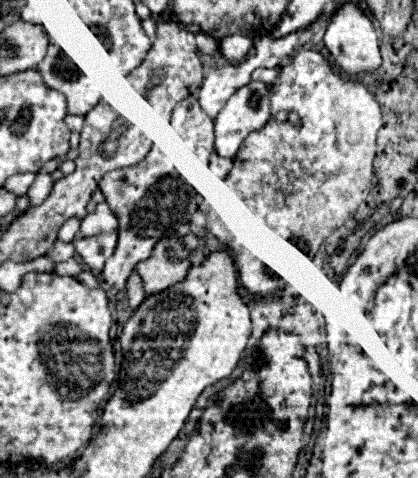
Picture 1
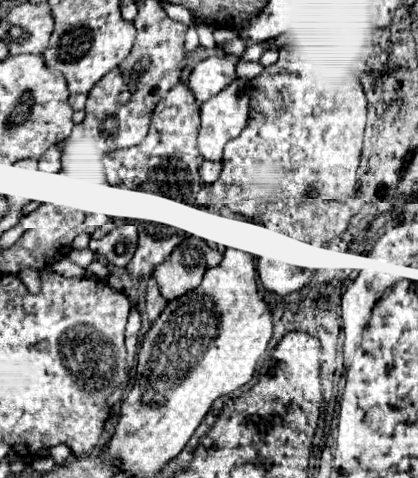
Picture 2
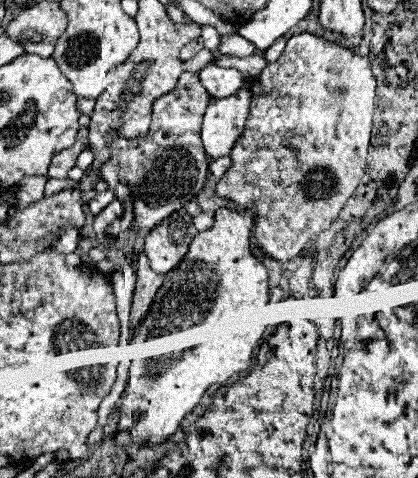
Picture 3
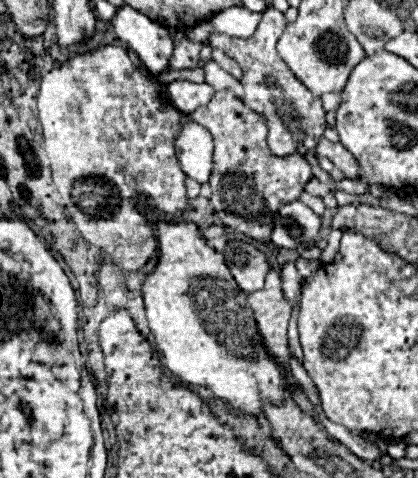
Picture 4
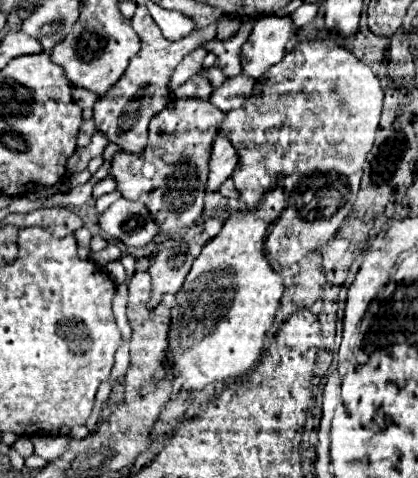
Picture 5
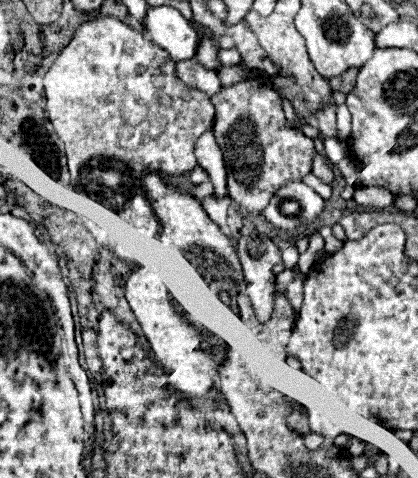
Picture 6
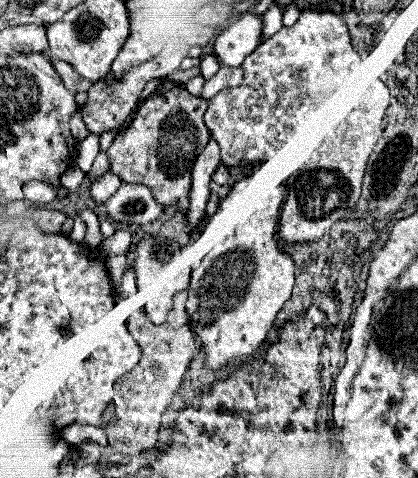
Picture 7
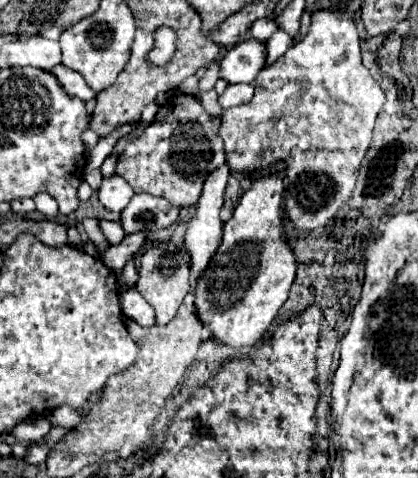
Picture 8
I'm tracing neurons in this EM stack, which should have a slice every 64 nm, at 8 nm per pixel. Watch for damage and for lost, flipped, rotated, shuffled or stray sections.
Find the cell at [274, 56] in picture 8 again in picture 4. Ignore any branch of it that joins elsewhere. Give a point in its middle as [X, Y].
[104, 10]

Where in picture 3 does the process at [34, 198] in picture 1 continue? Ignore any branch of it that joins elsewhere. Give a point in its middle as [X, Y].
[59, 169]

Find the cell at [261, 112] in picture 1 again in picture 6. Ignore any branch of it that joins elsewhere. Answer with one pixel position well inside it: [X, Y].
[208, 155]

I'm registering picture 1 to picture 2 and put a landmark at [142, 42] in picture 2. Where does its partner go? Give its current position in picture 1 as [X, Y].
[156, 51]

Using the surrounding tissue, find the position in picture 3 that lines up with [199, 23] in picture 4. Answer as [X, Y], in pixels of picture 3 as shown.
[217, 11]

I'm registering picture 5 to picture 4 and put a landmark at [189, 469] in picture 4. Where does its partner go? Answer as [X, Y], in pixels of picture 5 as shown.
[228, 469]

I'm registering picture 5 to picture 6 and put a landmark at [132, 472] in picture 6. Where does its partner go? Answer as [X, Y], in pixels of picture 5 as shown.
[275, 461]

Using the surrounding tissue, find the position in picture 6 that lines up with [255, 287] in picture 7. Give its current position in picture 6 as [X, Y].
[158, 298]

